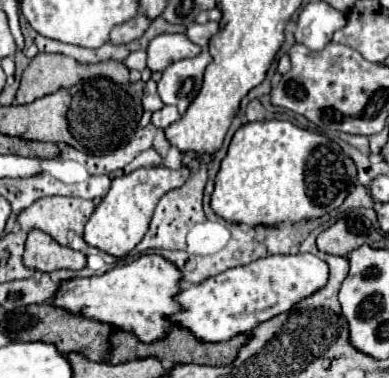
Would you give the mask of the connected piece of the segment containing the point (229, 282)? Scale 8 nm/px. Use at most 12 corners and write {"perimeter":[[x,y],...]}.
{"perimeter":[[312,253],[184,285],[170,321],[202,343],[248,333],[328,283]]}

